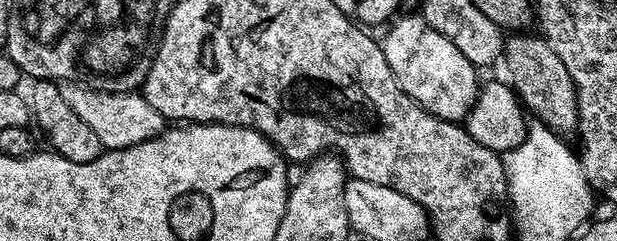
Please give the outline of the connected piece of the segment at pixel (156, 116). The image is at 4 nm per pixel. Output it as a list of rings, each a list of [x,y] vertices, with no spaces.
[[[60,83],[62,97],[70,104],[70,109],[94,129],[98,141],[109,151],[120,151],[130,145],[138,145],[142,141],[152,139],[165,130],[166,120],[158,109],[152,108],[143,93],[127,91],[126,93],[110,93],[97,91],[94,87],[86,87],[82,83]]]

